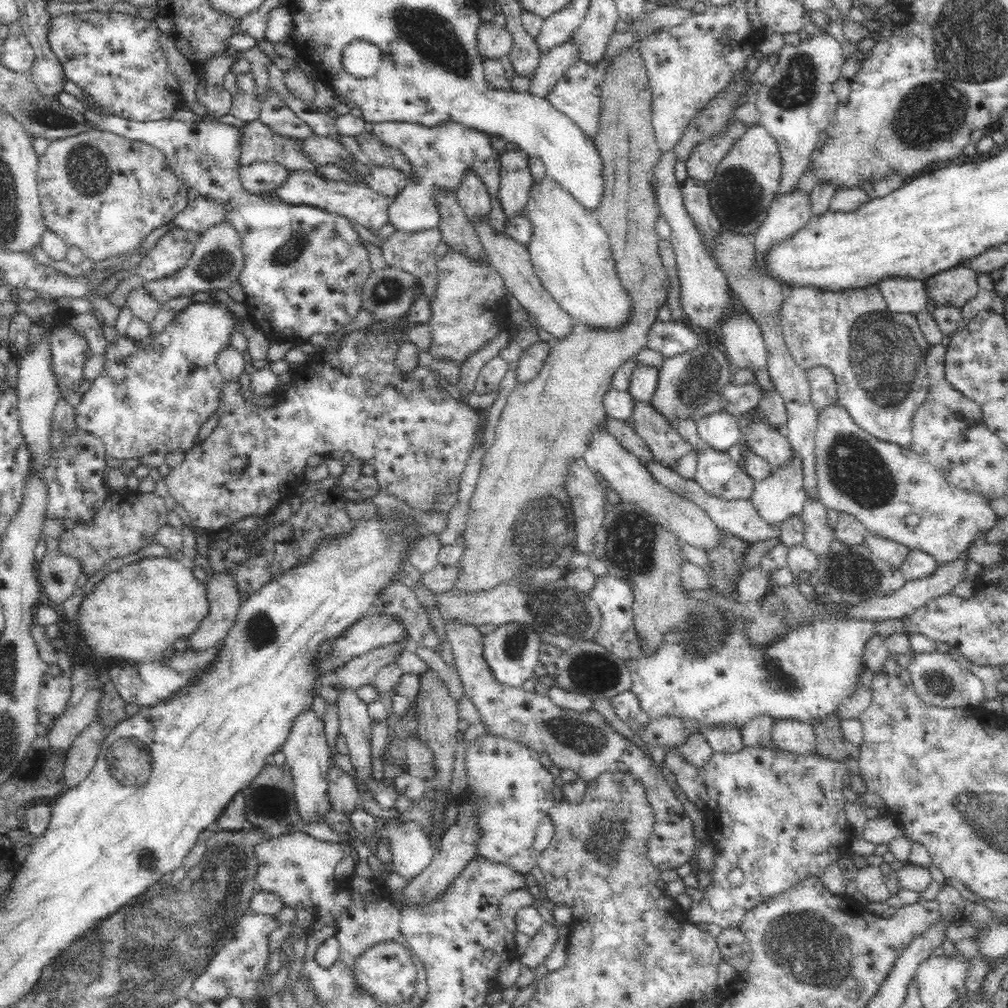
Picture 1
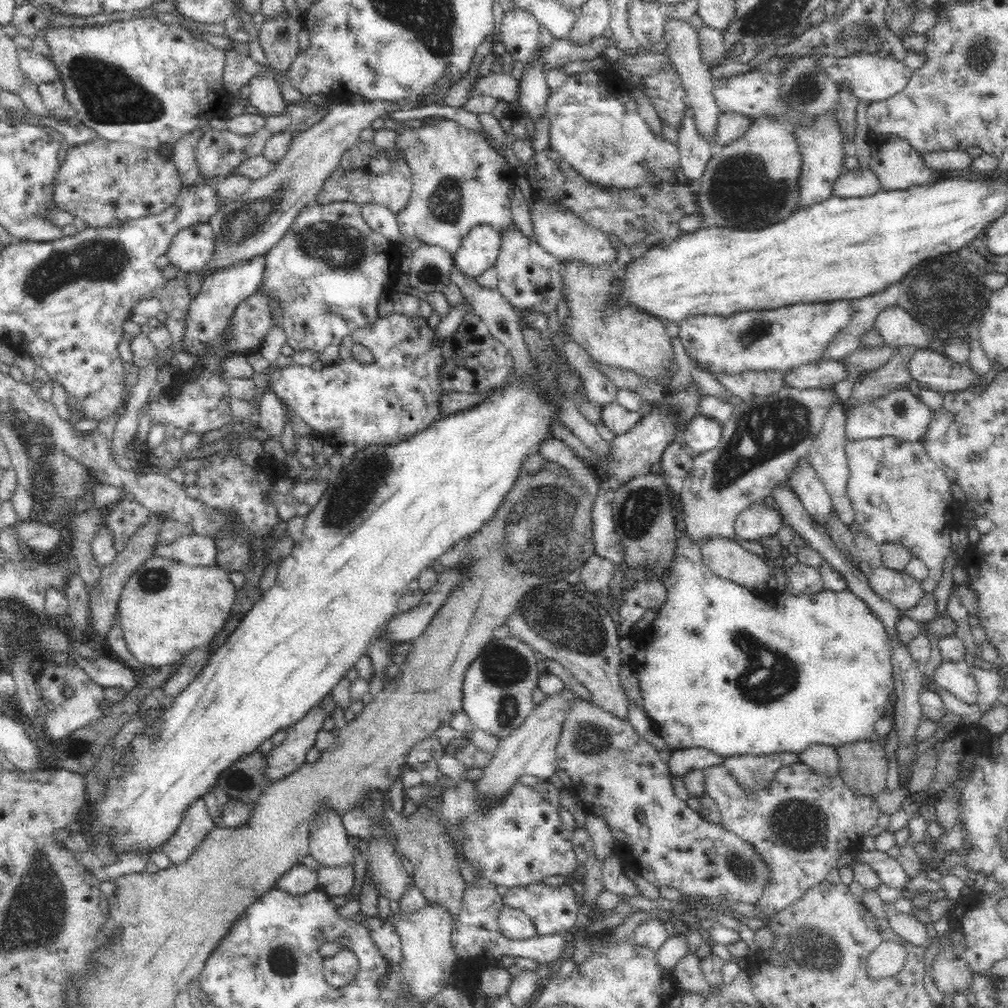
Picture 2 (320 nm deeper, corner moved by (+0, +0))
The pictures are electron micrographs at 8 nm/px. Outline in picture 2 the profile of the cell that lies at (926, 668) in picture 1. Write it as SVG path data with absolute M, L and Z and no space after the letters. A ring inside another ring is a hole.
M965 659L942 661L934 670L934 680L940 689L954 694L960 700L974 704L977 697L975 678L969 673L971 667Z

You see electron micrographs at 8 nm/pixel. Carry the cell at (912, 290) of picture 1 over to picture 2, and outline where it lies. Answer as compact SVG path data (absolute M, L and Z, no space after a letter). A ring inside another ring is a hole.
M886 306L878 314L875 326L881 331L889 347L899 349L902 346L918 346L928 349L931 338L922 325L902 306Z

